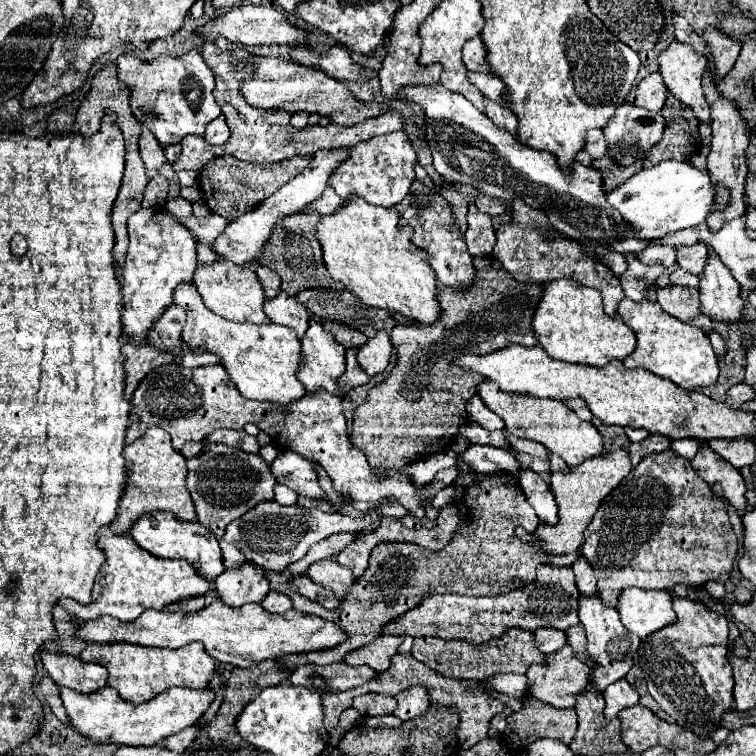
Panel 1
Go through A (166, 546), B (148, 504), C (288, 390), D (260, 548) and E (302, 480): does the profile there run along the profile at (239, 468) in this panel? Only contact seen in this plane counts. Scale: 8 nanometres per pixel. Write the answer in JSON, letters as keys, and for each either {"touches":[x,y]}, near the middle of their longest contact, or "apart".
{"A":{"touches":[207,528]},"B":{"touches":[189,491]},"C":"apart","D":{"touches":[244,513]},"E":{"touches":[272,474]}}

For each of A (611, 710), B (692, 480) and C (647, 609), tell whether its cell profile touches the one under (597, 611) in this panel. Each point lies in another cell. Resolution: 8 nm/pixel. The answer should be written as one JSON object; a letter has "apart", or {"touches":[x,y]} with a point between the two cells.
{"A":{"touches":[612,683]},"B":{"touches":[603,601]},"C":{"touches":[624,625]}}

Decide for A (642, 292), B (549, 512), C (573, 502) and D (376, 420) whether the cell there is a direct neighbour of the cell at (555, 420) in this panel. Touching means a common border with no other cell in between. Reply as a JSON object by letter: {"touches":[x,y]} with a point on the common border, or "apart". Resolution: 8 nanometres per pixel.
{"A":"apart","B":"apart","C":{"touches":[584,460]},"D":{"touches":[479,386]}}

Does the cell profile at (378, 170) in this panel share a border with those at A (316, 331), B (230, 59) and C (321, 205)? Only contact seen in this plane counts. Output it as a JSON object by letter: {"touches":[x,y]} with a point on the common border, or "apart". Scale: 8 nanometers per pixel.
{"A":"apart","B":{"touches":[376,135]},"C":{"touches":[335,193]}}

